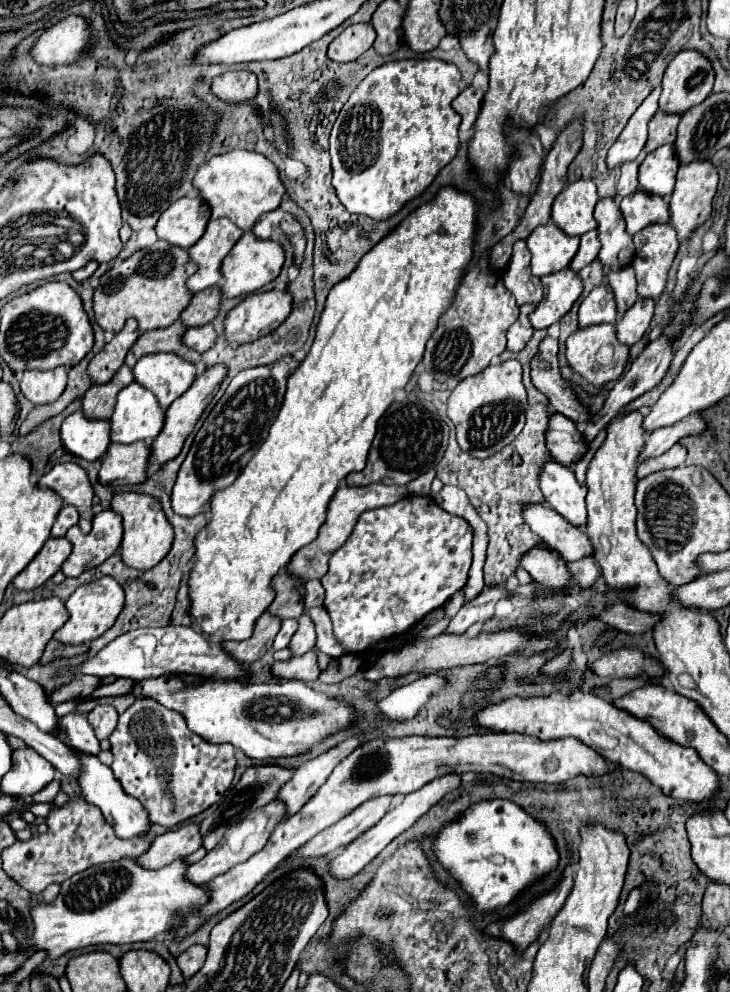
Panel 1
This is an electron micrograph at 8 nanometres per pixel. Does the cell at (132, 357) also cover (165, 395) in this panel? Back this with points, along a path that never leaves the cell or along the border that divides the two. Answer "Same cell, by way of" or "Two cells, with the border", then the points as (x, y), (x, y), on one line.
Two cells, with the border (132, 368), (142, 356), (157, 353), (177, 354), (177, 356), (181, 356), (184, 360), (196, 365)

